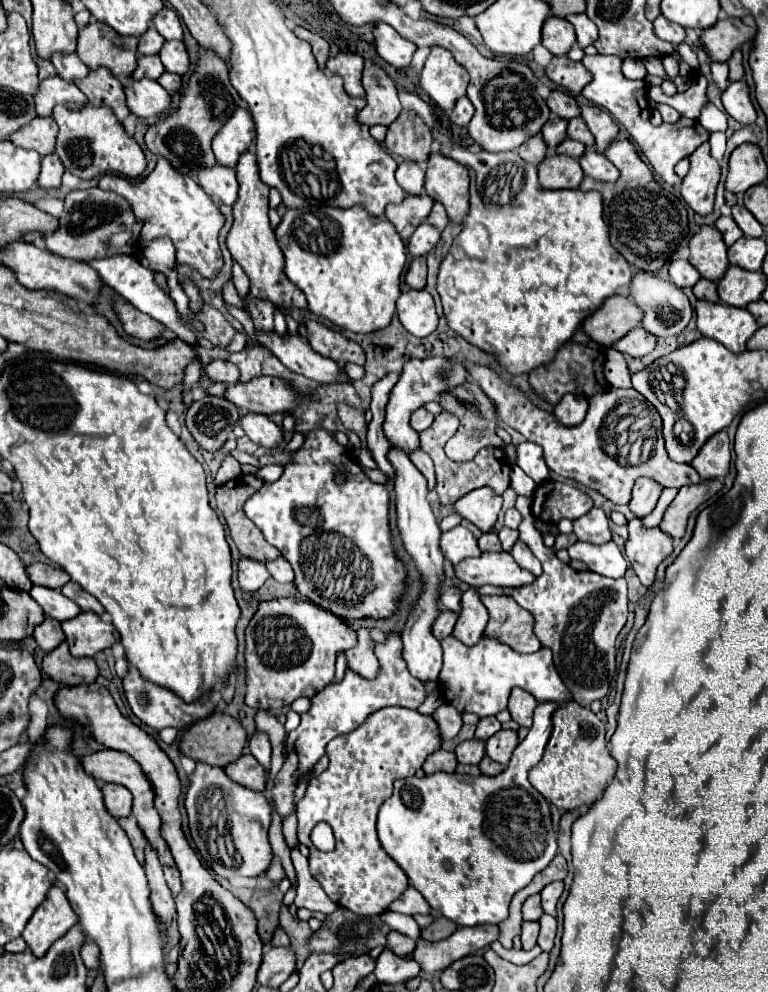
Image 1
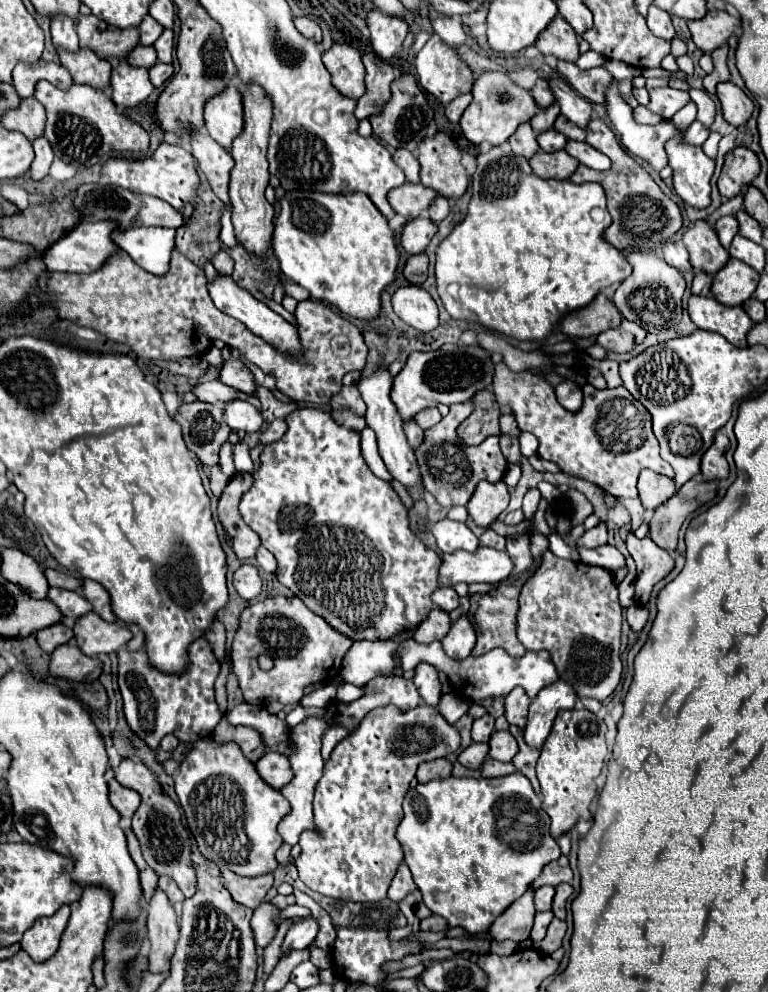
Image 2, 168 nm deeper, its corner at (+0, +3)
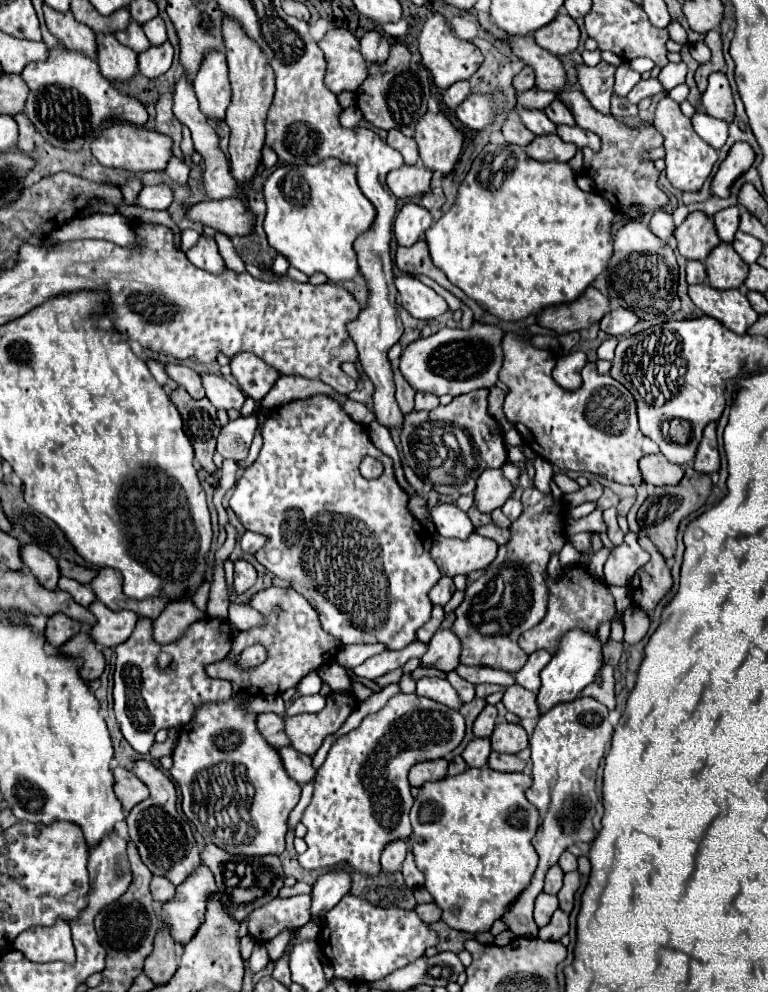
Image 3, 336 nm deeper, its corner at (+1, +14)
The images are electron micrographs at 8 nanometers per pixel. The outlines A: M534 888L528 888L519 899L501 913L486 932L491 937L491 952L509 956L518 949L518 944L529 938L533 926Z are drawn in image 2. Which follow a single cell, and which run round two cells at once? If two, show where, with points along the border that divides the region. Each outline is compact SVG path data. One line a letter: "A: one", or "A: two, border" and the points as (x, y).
A: two, border (492, 942), (511, 939), (518, 943)

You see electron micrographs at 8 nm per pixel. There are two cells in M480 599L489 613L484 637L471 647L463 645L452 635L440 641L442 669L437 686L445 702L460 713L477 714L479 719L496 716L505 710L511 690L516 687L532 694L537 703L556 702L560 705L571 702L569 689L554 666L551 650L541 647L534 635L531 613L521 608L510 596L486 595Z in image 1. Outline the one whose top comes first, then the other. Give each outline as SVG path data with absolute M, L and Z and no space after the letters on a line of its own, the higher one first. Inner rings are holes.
M486 595L480 599L489 613L484 637L496 637L496 640L520 654L531 654L540 650L541 644L533 632L533 616L514 602L513 597Z
M452 635L440 641L442 646L442 669L437 686L446 703L460 713L471 712L479 719L496 716L505 710L513 688L519 687L534 696L537 703L556 702L557 705L572 701L569 689L565 687L554 666L552 652L541 647L538 652L520 654L503 644L496 637L482 637L469 647L457 641Z

